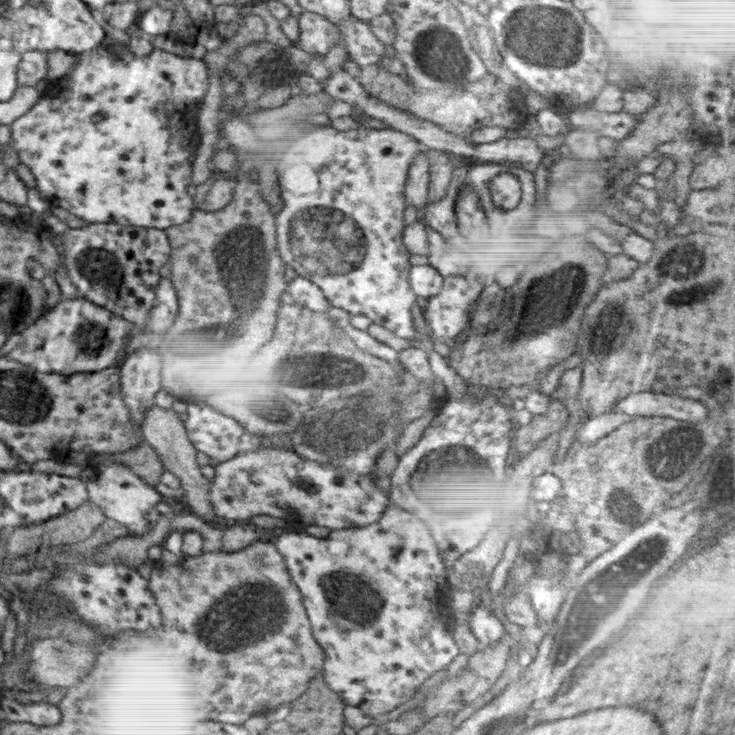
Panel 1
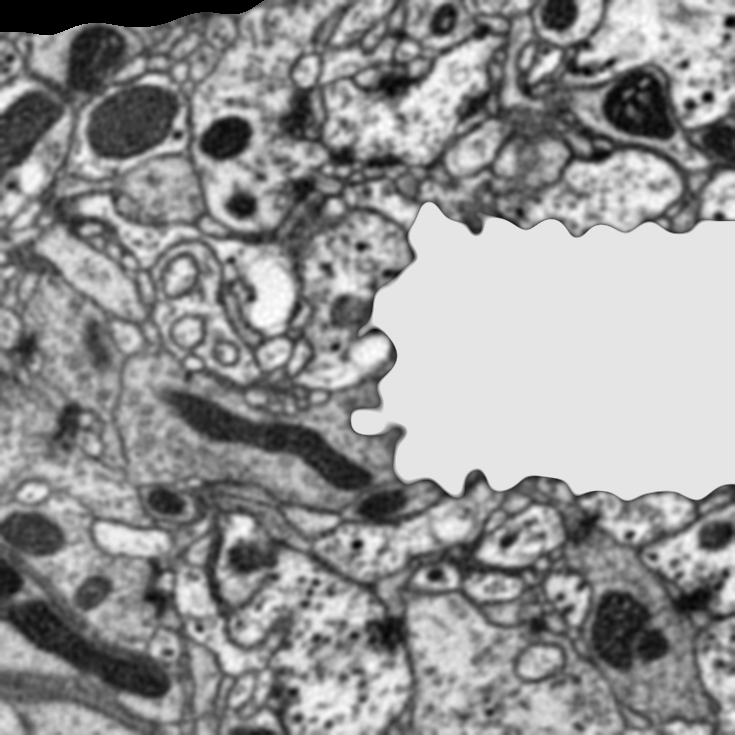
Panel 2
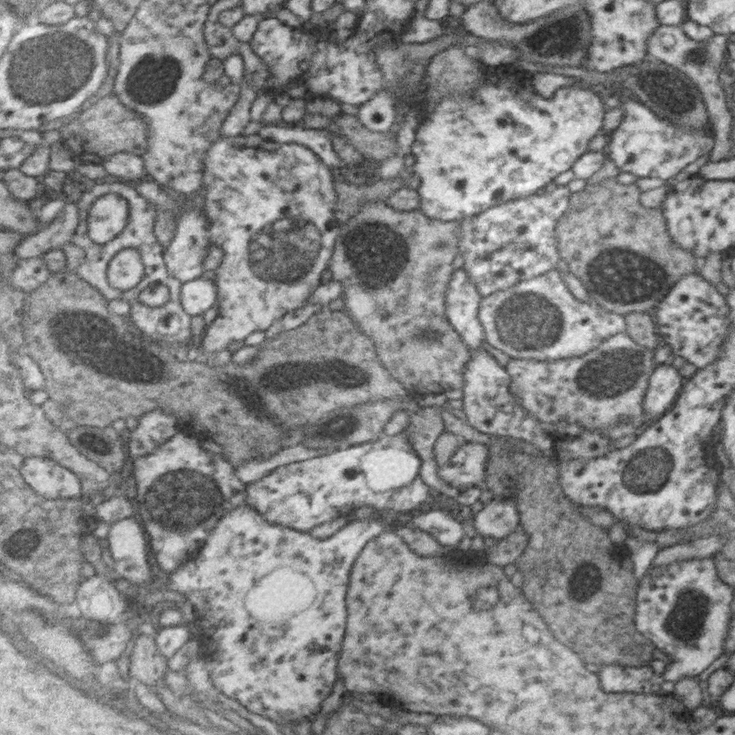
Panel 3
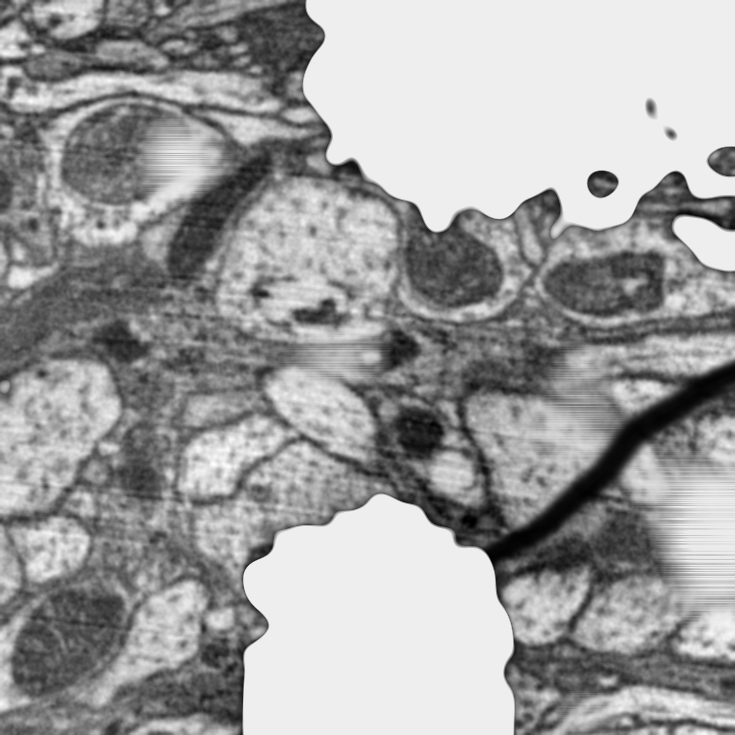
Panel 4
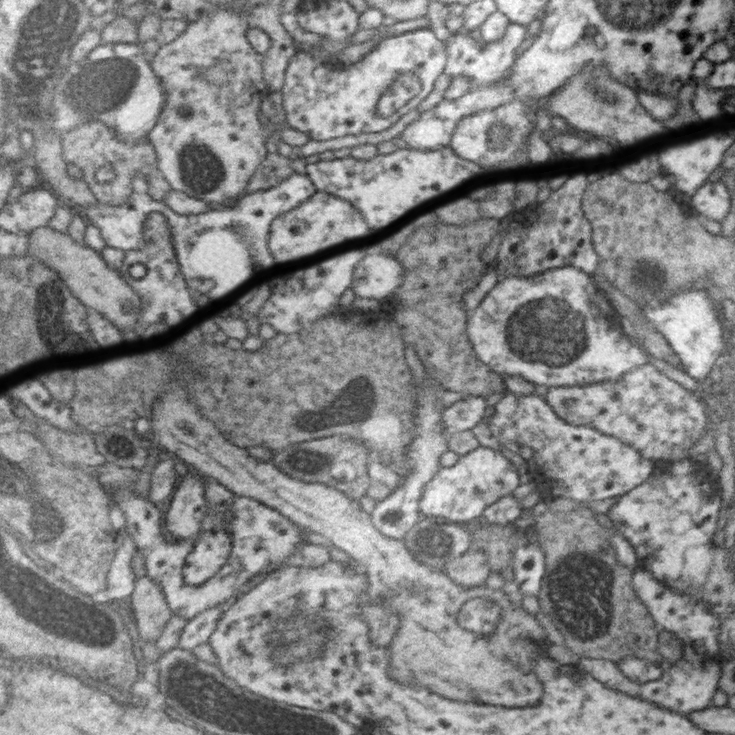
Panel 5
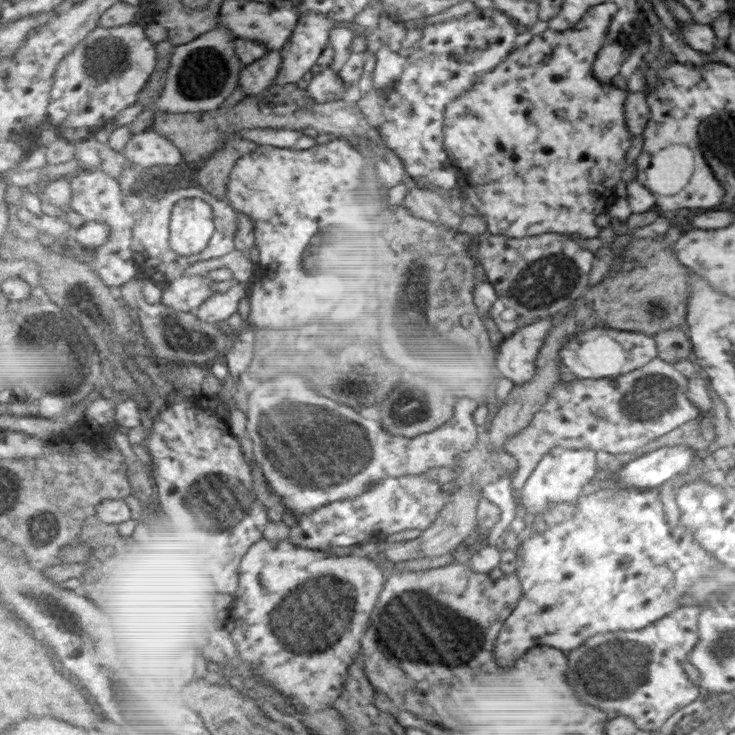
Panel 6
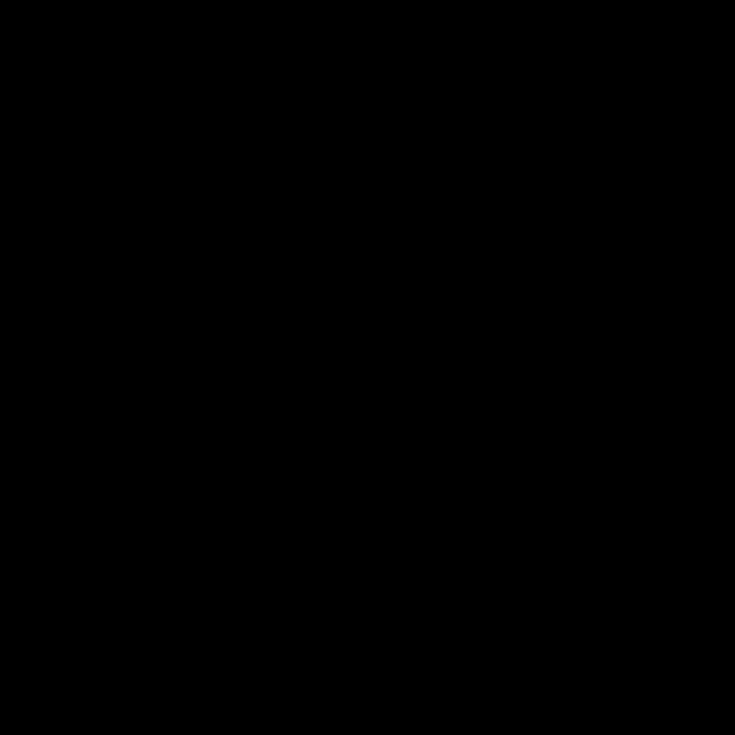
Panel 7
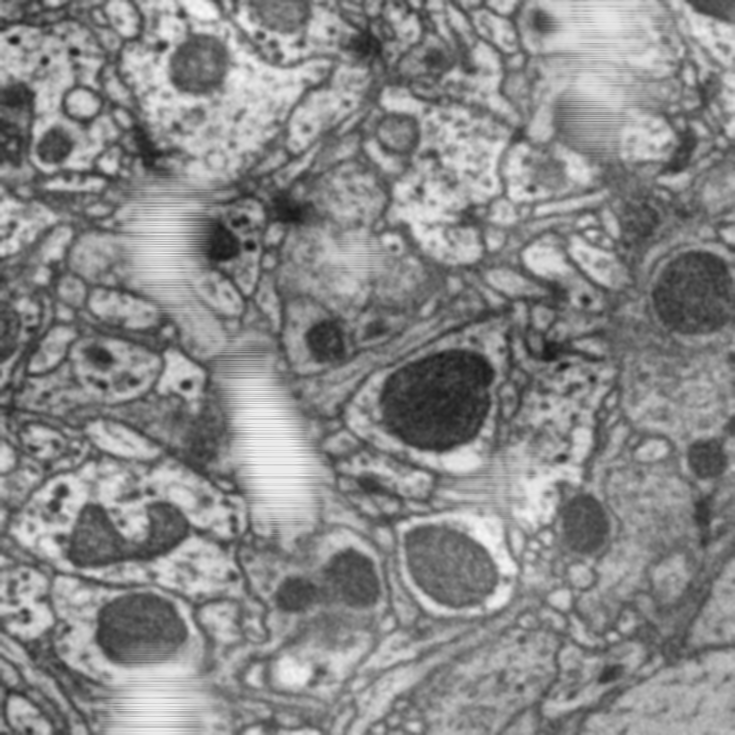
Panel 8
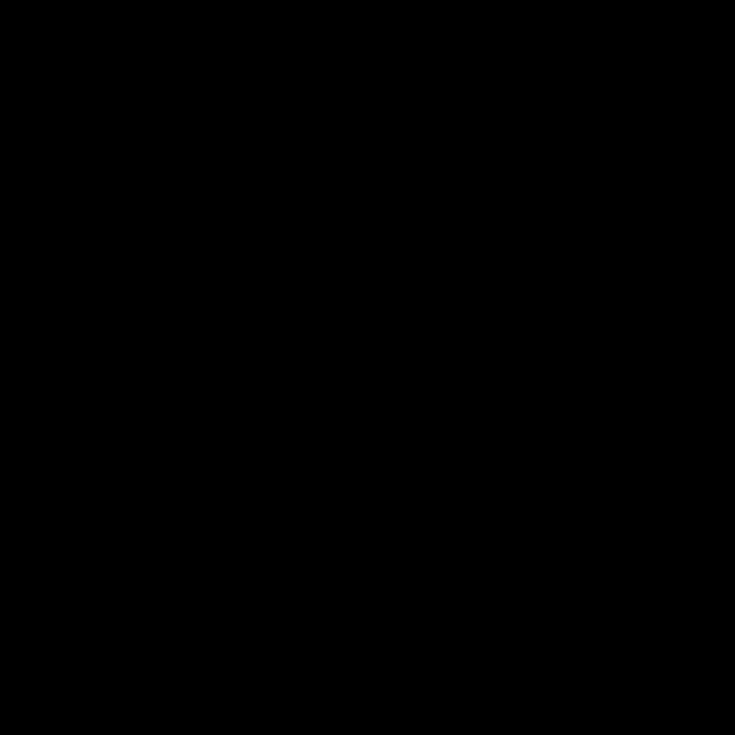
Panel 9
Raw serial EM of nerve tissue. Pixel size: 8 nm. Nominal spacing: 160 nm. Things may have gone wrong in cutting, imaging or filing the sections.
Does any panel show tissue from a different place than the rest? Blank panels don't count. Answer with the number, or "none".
4

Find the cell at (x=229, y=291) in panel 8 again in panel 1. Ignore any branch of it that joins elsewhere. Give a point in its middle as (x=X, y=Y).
(x=139, y=376)

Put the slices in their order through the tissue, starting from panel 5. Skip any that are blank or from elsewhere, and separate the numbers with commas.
5, 2, 3, 1, 6, 8

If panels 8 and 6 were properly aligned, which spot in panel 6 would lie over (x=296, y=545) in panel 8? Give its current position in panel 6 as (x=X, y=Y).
(x=455, y=591)

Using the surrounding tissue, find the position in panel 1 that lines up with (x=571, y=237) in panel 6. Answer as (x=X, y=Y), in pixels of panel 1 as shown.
(x=91, y=230)

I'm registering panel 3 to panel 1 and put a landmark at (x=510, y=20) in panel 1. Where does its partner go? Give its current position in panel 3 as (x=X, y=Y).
(x=74, y=49)

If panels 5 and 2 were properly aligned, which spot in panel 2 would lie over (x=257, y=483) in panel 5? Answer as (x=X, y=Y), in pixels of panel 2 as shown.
(x=312, y=535)

